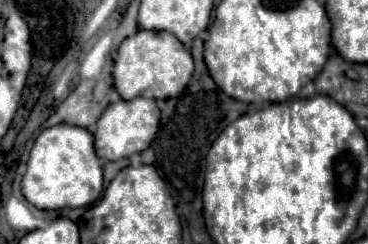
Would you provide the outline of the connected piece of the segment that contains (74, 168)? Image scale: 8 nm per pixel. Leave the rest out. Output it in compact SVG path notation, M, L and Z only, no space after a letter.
M71 124L45 128L29 154L27 172L21 180L21 192L33 206L41 210L81 208L93 204L103 192L103 168L93 150L93 134Z

